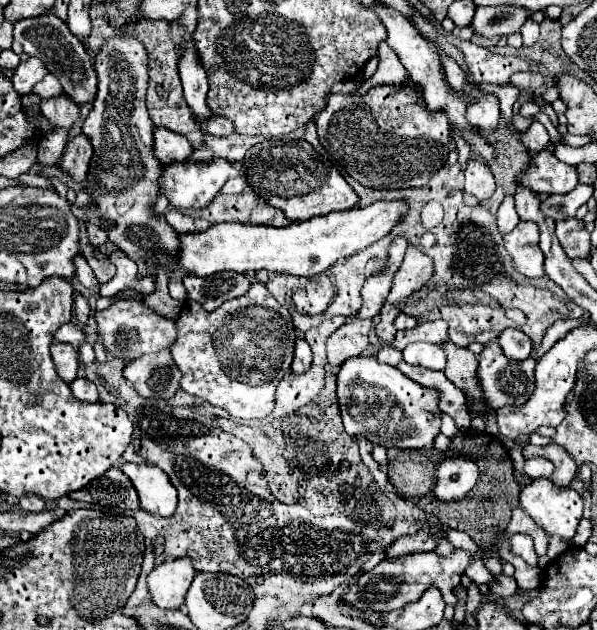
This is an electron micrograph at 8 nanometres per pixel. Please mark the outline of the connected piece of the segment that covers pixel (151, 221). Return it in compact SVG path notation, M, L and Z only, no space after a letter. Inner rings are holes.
M133 36L109 38L95 58L95 72L99 76L99 90L93 110L83 122L83 134L93 146L83 192L89 194L89 202L99 208L99 214L85 210L85 216L91 224L103 228L109 240L139 266L145 258L157 258L163 264L177 254L179 238L177 232L165 224L163 216L153 214L161 162L153 154L155 126L145 108L149 80L147 52ZM105 220L109 220L111 226L103 226Z

